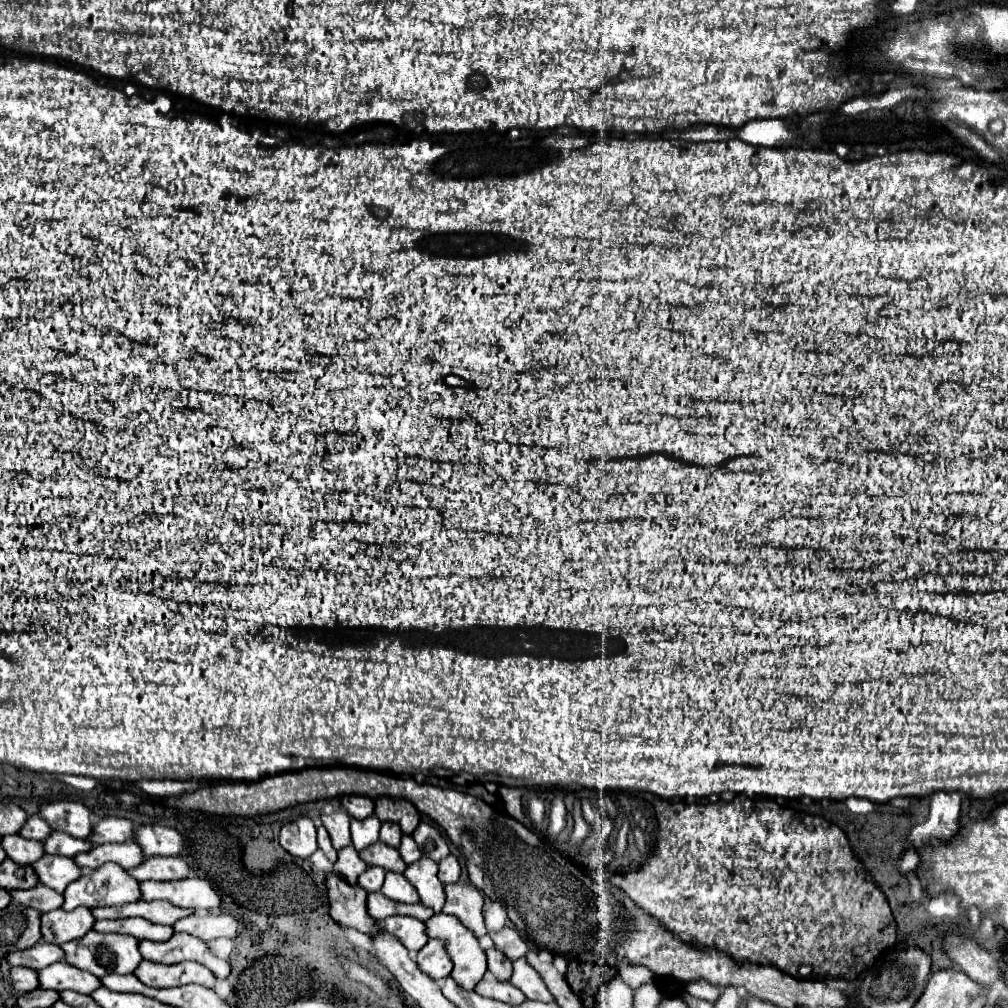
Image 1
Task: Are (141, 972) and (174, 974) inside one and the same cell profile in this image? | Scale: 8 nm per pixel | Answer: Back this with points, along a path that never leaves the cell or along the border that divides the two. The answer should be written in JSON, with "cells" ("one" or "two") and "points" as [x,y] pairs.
{"cells":"one","points":[[161,976]]}

